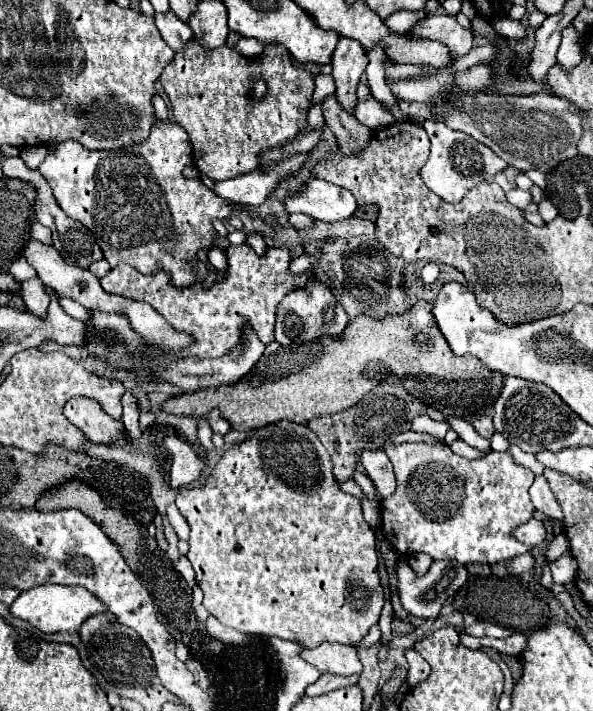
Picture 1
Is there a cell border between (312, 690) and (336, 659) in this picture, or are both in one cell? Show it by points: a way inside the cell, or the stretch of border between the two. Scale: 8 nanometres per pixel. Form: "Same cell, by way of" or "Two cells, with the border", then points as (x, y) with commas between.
Two cells, with the border (320, 674), (328, 673), (345, 677), (354, 674), (359, 675)

